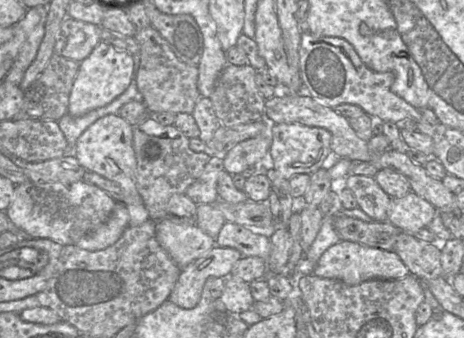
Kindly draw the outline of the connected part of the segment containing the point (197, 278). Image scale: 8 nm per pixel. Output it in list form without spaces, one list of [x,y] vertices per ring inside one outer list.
[[[215,245],[182,269],[168,300],[181,308],[193,309],[200,301],[206,280],[229,277],[241,258],[238,250]]]

